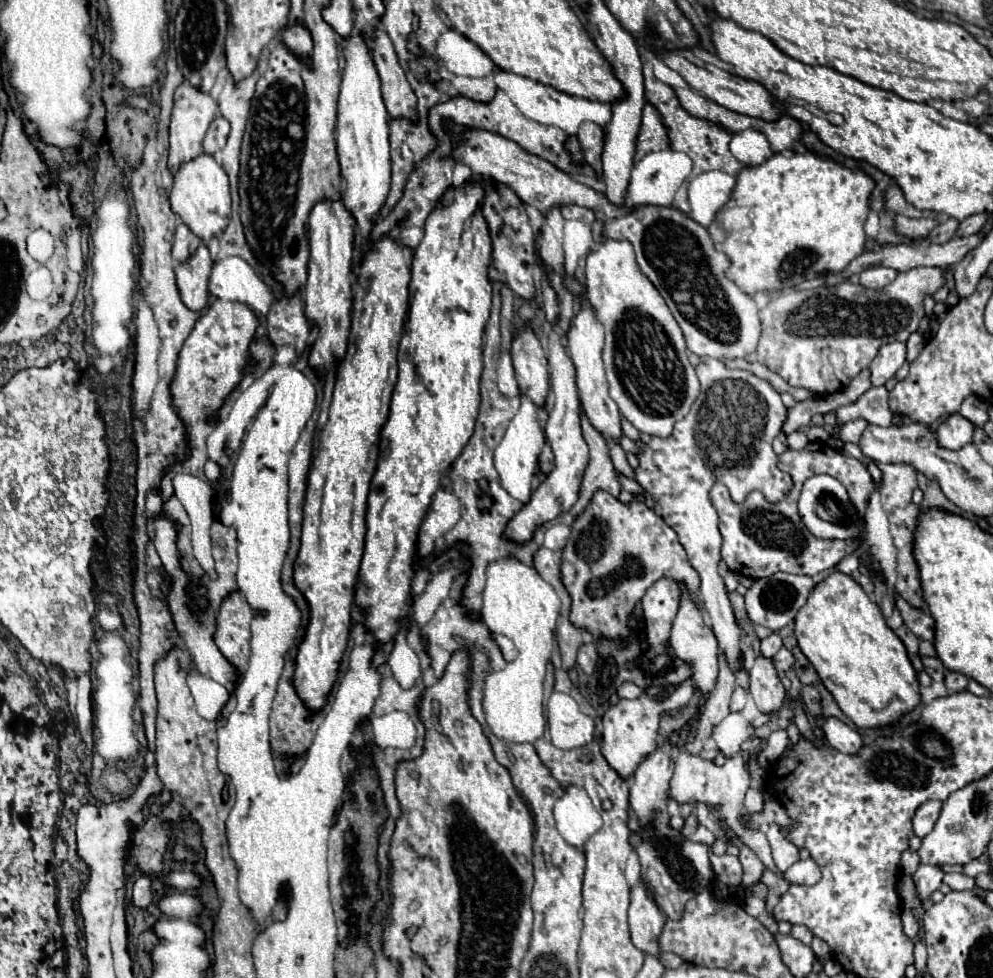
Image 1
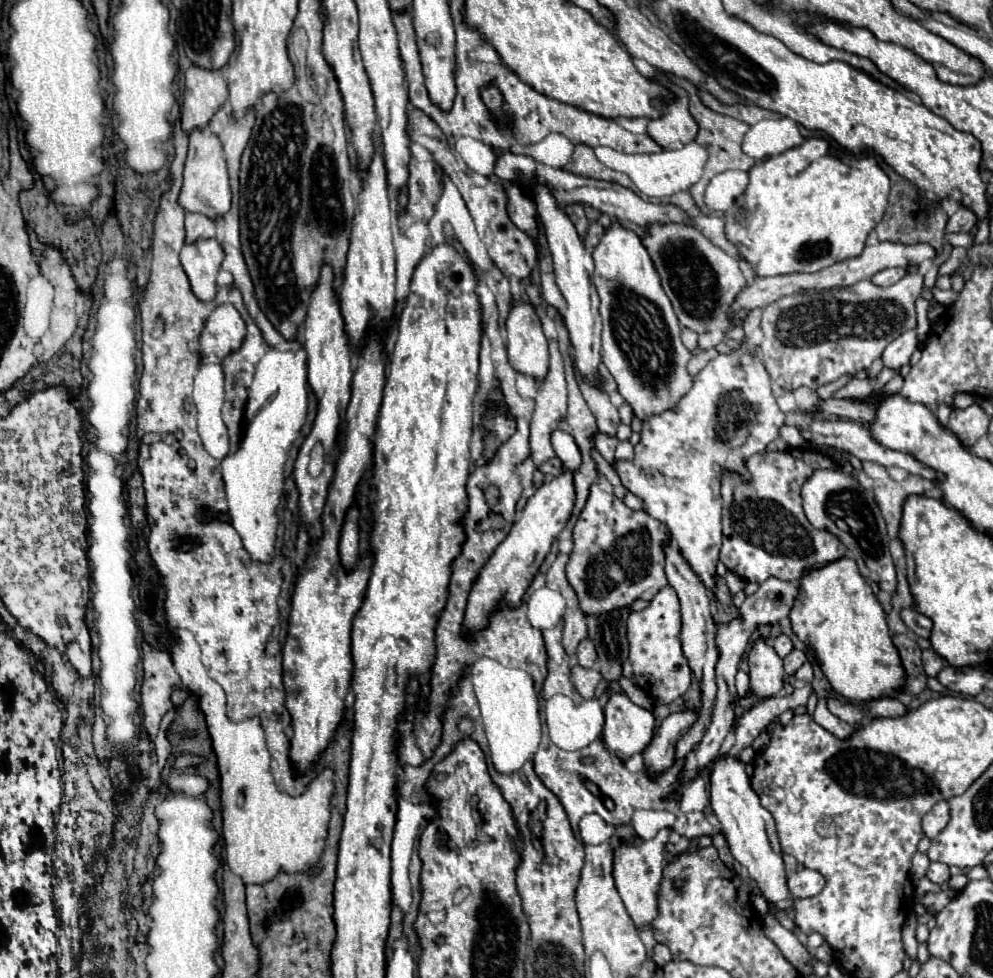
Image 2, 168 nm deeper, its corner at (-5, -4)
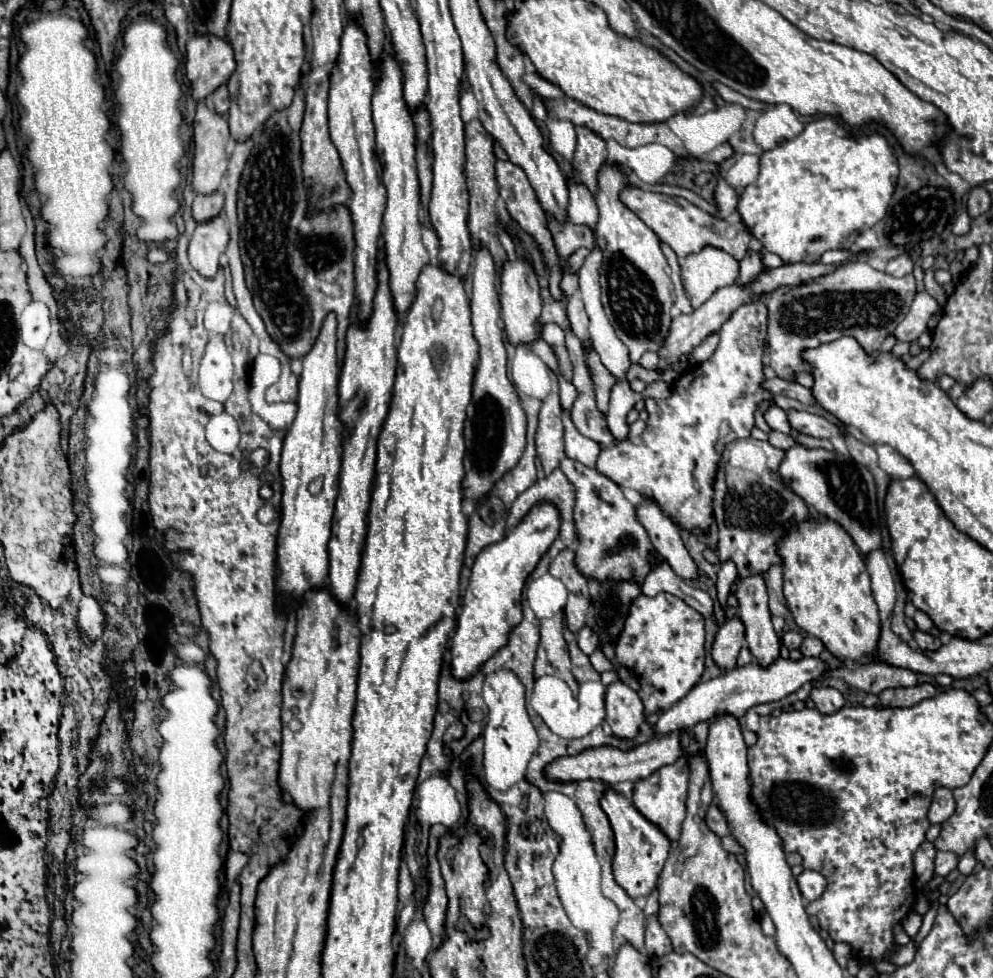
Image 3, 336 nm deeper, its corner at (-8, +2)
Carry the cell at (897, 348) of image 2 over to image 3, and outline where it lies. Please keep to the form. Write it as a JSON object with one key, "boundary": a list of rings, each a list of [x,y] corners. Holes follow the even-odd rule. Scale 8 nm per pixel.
{"boundary":[[[917,292],[915,300],[911,304],[909,314],[905,316],[905,320],[895,328],[895,336],[897,340],[905,340],[905,342],[915,342],[925,330],[927,330],[927,322],[933,314],[937,314],[941,310],[941,306],[937,304],[935,298],[931,298],[927,292]]]}

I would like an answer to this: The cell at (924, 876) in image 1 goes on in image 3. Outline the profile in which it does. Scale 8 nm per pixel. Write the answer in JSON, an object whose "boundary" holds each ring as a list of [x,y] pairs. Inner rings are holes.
{"boundary":[[[939,850],[937,852],[937,858],[935,858],[935,874],[937,876],[947,876],[951,870],[957,868],[957,862],[959,862],[959,856],[957,854]]]}

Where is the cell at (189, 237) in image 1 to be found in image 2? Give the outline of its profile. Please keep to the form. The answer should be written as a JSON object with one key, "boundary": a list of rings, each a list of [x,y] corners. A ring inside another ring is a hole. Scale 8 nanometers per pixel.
{"boundary":[[[186,214],[186,244],[194,244],[198,240],[214,238],[216,224],[204,214]]]}

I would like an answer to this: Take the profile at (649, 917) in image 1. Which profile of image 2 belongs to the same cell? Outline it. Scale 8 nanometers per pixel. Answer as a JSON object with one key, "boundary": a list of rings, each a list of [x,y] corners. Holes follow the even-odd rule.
{"boundary":[[[662,828],[652,840],[648,842],[642,840],[640,846],[622,844],[616,850],[616,858],[614,858],[616,888],[638,930],[650,928],[652,920],[658,916],[658,888],[662,882],[662,854],[664,854],[664,844],[670,838],[670,832],[672,832],[670,828]]]}

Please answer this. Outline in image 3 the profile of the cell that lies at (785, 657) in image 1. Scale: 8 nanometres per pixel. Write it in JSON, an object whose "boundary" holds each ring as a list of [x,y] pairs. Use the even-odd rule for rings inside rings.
{"boundary":[[[807,636],[807,638],[803,640],[803,644],[801,644],[799,650],[803,652],[803,656],[819,656],[819,654],[825,650],[825,646],[823,646],[823,642],[821,642],[819,638]]]}

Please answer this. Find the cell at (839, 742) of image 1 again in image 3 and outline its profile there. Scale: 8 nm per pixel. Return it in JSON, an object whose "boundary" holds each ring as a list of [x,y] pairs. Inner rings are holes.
{"boundary":[[[817,686],[811,690],[809,698],[815,702],[817,710],[823,712],[823,714],[833,714],[835,710],[843,708],[845,706],[845,700],[841,696],[839,690],[835,688],[825,688],[825,686]]]}

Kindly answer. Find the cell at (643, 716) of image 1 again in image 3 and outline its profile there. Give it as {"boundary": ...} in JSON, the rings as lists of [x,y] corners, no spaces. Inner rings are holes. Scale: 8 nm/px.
{"boundary":[[[621,680],[607,686],[605,712],[613,734],[619,738],[633,738],[645,722],[641,698]]]}

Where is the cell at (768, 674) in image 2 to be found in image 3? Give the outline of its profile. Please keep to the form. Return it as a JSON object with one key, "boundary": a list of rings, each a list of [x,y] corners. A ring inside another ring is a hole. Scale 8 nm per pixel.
{"boundary":[[[759,574],[739,578],[735,596],[739,600],[737,614],[745,626],[747,646],[761,666],[769,666],[779,658],[779,636],[771,626],[765,580]]]}

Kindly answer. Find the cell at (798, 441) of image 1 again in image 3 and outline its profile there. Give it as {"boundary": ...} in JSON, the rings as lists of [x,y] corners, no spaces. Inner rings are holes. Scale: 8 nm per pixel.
{"boundary":[[[771,406],[767,412],[765,412],[765,422],[773,428],[773,430],[779,430],[783,434],[789,434],[791,432],[791,426],[787,422],[787,414],[779,408],[779,406]]]}

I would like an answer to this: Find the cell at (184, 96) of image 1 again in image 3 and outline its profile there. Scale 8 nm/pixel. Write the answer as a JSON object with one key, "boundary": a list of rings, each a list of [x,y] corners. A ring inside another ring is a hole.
{"boundary":[[[195,34],[187,42],[185,68],[193,96],[203,100],[215,88],[225,84],[235,70],[235,58],[229,40],[217,38],[215,34]]]}

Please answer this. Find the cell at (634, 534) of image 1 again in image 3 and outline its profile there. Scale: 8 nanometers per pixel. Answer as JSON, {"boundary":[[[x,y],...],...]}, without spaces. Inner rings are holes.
{"boundary":[[[565,458],[559,466],[569,482],[575,486],[577,504],[575,504],[575,528],[579,538],[577,548],[577,566],[585,576],[595,580],[629,580],[643,582],[649,574],[649,554],[653,552],[653,544],[645,528],[639,524],[635,516],[635,506],[623,498],[623,490],[611,482],[609,478],[601,476],[597,470],[579,464],[577,460]]]}

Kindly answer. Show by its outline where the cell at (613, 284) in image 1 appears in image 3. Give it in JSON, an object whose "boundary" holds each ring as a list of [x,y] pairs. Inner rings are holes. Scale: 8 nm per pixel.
{"boundary":[[[605,162],[599,168],[599,190],[595,194],[599,206],[599,224],[597,224],[597,244],[603,252],[601,290],[603,290],[603,308],[609,322],[613,324],[621,342],[629,348],[631,362],[637,364],[641,354],[647,350],[657,352],[663,344],[663,338],[669,332],[671,324],[671,280],[667,276],[667,260],[661,252],[661,242],[657,234],[639,220],[621,200],[619,194],[627,186],[625,174],[617,164]]]}

